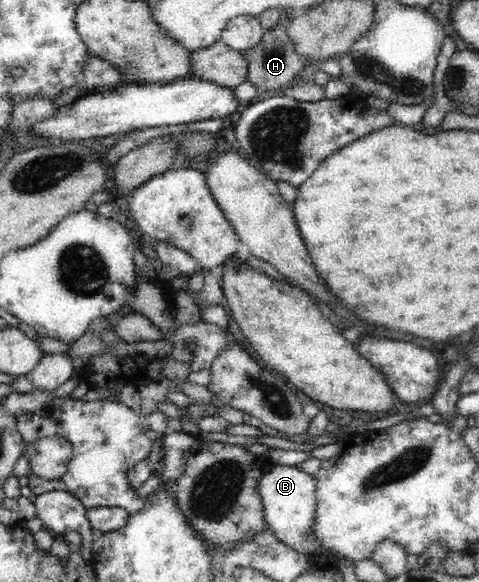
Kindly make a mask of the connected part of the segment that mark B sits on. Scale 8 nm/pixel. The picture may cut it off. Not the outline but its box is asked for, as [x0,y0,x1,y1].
[258,466,322,554]

